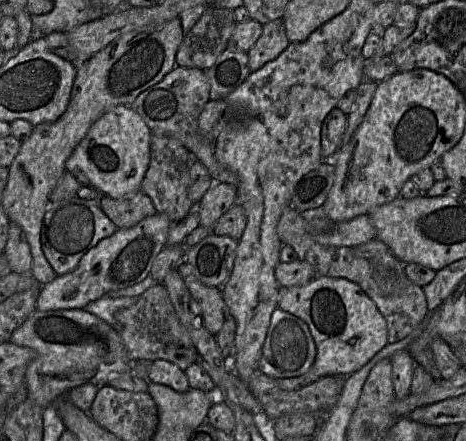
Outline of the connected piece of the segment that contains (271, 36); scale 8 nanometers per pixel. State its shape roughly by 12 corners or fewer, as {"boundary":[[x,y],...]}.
{"boundary":[[282,18],[263,24],[248,51],[250,71],[276,59],[289,44]]}

